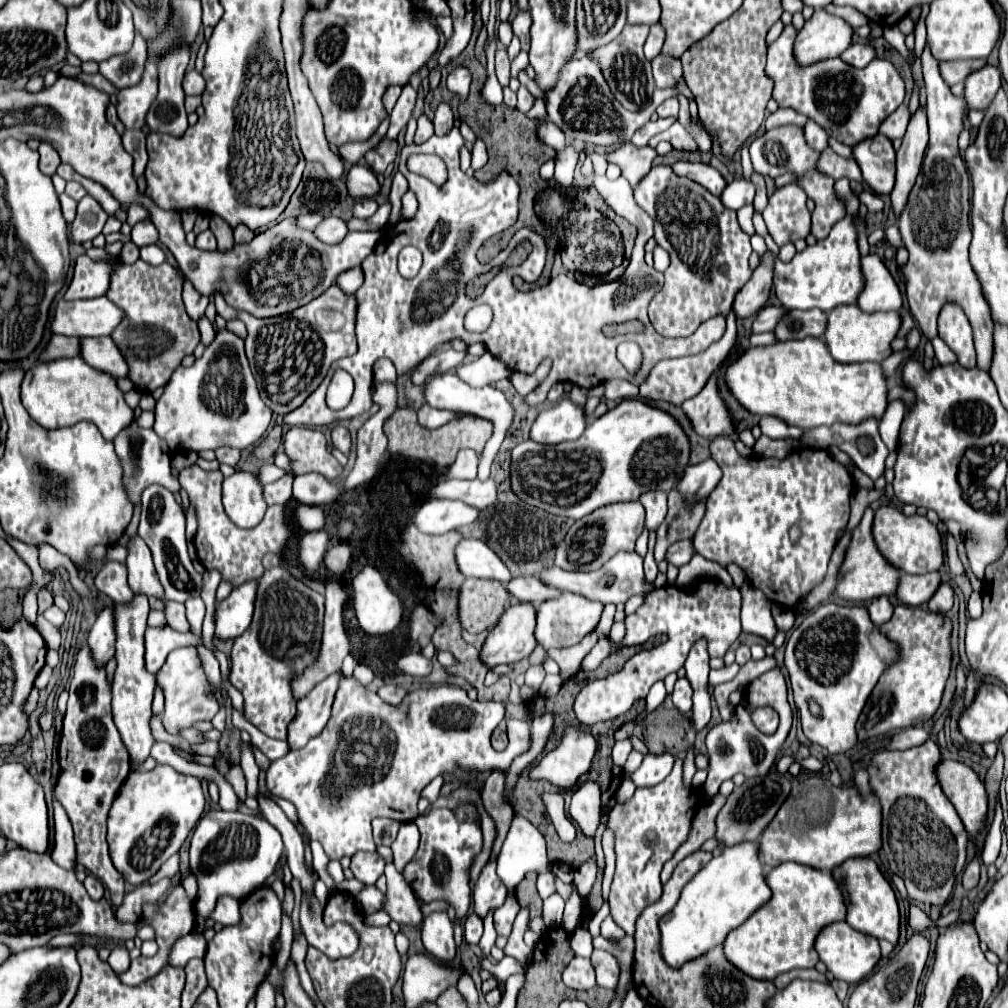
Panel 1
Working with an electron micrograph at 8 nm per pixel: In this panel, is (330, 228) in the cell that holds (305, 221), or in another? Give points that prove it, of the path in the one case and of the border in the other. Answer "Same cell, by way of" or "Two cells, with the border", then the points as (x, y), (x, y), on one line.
Two cells, with the border (313, 231), (319, 226), (319, 223), (322, 223), (326, 218)

